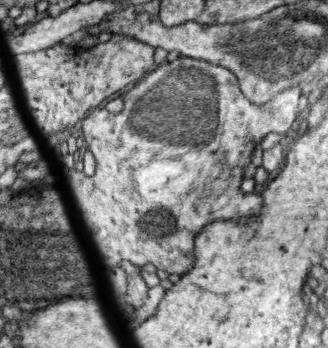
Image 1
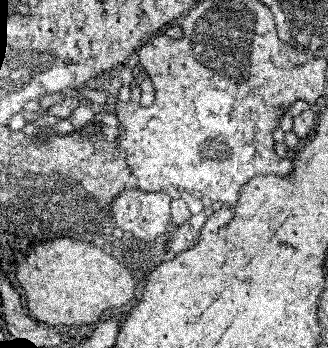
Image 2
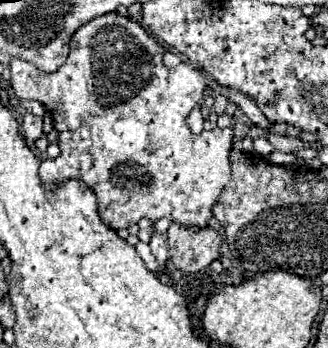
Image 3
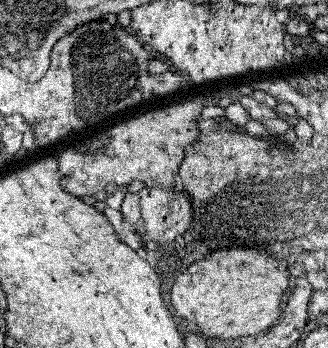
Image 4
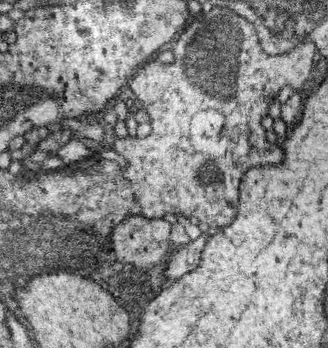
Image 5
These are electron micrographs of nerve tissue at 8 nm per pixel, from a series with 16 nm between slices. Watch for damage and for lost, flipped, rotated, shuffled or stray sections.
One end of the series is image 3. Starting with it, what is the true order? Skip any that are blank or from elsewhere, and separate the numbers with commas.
3, 1, 4, 2, 5

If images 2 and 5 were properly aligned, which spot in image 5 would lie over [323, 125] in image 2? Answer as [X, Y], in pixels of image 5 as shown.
[309, 110]

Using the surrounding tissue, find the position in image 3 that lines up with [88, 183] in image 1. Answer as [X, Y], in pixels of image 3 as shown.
[198, 142]

